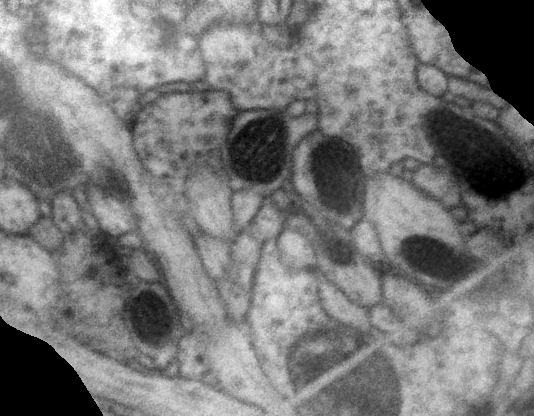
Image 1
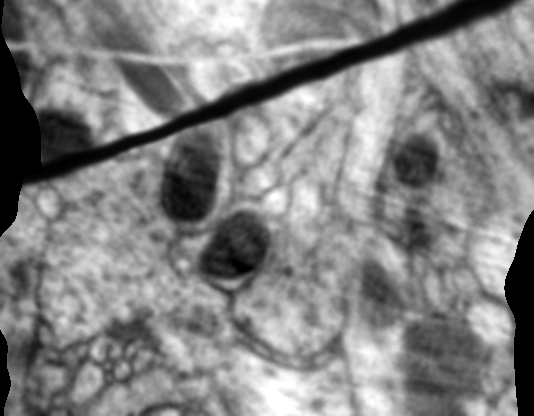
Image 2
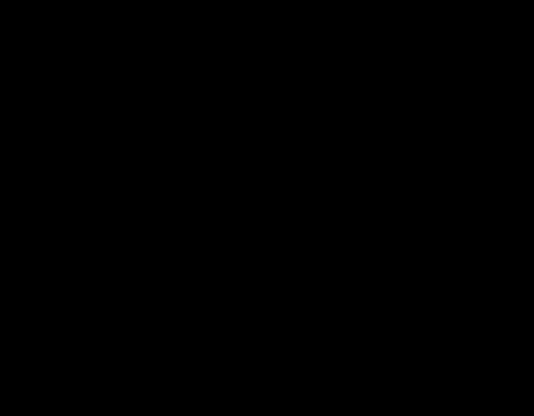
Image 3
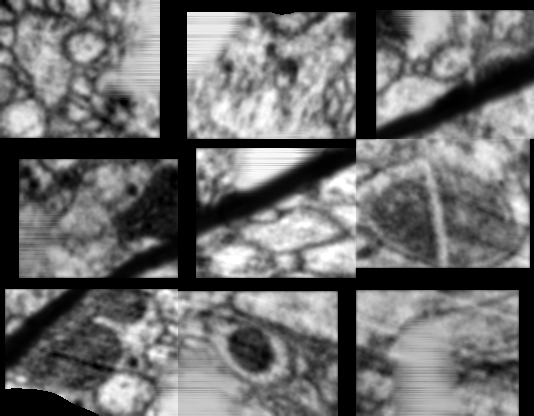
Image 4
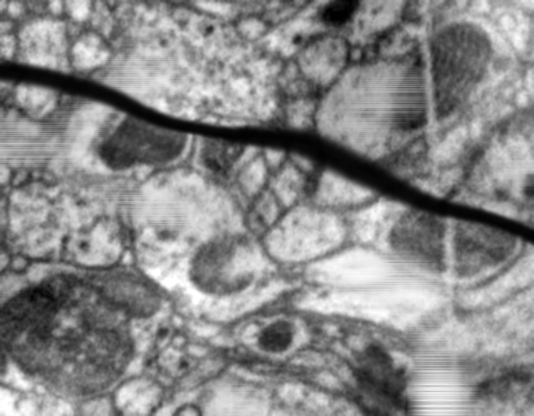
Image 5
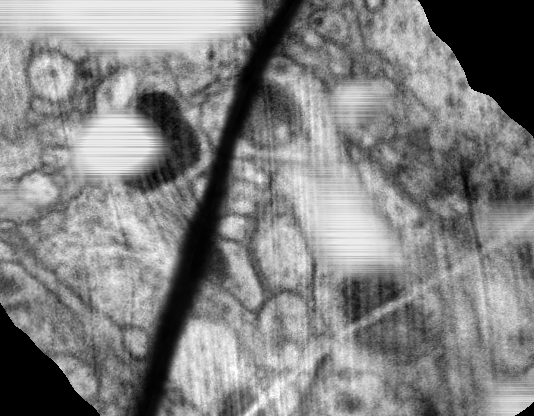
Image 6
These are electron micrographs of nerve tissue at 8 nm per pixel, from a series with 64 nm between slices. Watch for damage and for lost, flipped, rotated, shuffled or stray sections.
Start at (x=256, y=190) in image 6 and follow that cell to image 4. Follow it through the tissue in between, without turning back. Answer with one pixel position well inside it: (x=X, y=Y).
(x=471, y=205)

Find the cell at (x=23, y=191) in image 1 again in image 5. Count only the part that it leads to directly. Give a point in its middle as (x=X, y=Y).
(x=138, y=399)

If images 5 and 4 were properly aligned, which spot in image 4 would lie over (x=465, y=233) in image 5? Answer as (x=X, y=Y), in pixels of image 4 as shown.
(x=454, y=219)

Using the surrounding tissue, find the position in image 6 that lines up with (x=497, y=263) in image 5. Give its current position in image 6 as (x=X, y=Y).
(x=439, y=328)

